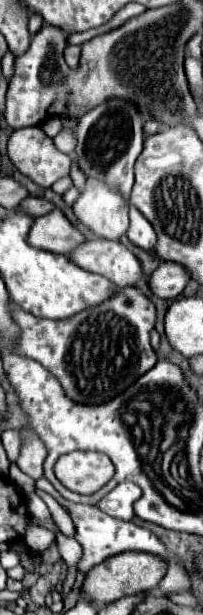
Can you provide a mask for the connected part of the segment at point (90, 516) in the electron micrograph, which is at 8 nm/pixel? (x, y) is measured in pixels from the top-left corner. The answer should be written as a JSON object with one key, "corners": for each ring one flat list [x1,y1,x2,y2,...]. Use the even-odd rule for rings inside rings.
{"corners":[[44,477,36,481,36,487,46,491,48,495,52,495,64,509,68,509,72,521,74,521,74,527,76,527,76,541,82,545,84,549,84,555,78,563,78,569,80,571,88,571,92,569,94,565,102,563,106,557,110,555,116,555,116,553,122,553,122,551,146,551,146,553,154,553,154,555,160,555,160,557,166,557,166,547,164,543,148,529,140,527,140,525,134,525,132,521,118,521,106,513,102,513,98,507,94,505,84,505,84,503,72,503,72,501,66,501,64,497,60,497,60,493,54,489,54,485,50,481,46,481]]}

